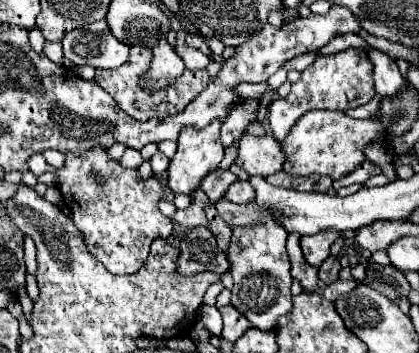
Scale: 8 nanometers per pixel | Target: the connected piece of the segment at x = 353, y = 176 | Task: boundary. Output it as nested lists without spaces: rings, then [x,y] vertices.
[[[363,160],[349,176],[343,176],[341,180],[333,180],[333,188],[339,190],[339,188],[351,186],[351,184],[363,184],[365,180],[369,180],[375,174],[381,174],[381,168],[369,160]]]

